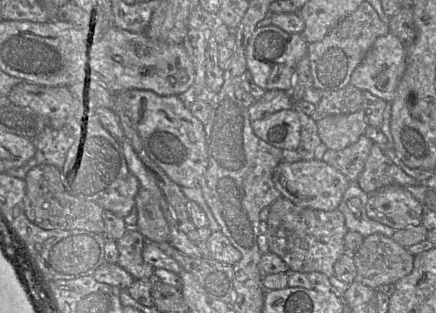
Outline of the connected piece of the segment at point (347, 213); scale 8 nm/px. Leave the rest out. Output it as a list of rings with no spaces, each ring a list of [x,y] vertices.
[[[350,182],[337,208],[345,217],[348,231],[359,232],[363,237],[381,233],[392,238],[395,229],[367,216],[366,205],[370,195],[364,192],[358,182]]]

